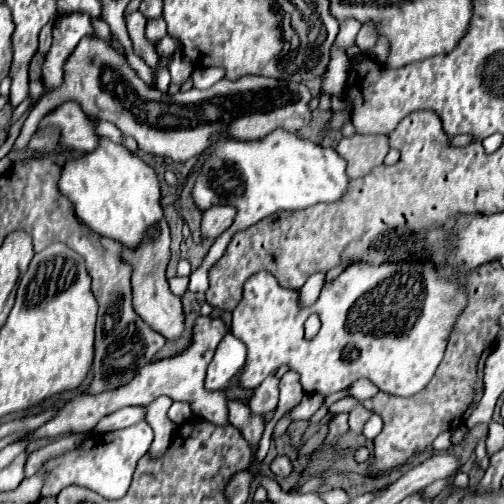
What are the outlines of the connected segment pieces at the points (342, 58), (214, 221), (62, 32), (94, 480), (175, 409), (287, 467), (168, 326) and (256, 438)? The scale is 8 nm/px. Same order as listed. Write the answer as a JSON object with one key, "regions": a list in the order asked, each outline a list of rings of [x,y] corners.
{"regions":[[[[334,44],[332,60],[330,60],[328,72],[322,80],[322,90],[328,90],[328,96],[338,96],[344,92],[344,86],[348,80],[348,66],[350,66],[350,60],[348,60],[346,52],[342,52],[338,44]]],[[[214,206],[202,214],[202,238],[204,240],[214,240],[218,238],[232,222],[234,222],[236,210],[230,206]]],[[[86,12],[60,16],[54,22],[52,36],[54,36],[54,40],[44,58],[44,66],[42,66],[42,82],[46,86],[46,92],[52,92],[62,84],[64,64],[68,62],[68,58],[74,52],[74,48],[78,46],[78,42],[86,36],[88,38],[94,36],[92,20]]],[[[144,420],[124,430],[116,430],[108,434],[90,434],[78,448],[64,452],[56,458],[50,458],[42,464],[38,474],[48,474],[48,476],[44,480],[40,496],[42,498],[58,496],[60,490],[74,484],[74,486],[90,488],[106,500],[118,500],[128,492],[134,468],[138,460],[148,452],[152,440],[154,440],[154,432]]],[[[174,402],[168,410],[168,418],[174,422],[174,424],[182,424],[190,418],[190,406],[186,402]]],[[[276,456],[274,462],[270,464],[270,470],[274,472],[274,476],[282,476],[286,478],[292,472],[292,462],[288,456]]],[[[166,220],[160,224],[160,234],[156,242],[144,242],[136,250],[122,252],[122,260],[132,266],[132,306],[142,316],[146,324],[150,324],[156,332],[166,336],[168,340],[174,340],[184,330],[184,312],[180,298],[174,296],[168,288],[166,280],[166,264],[170,260],[170,228]]],[[[228,402],[228,422],[240,430],[240,434],[252,444],[258,446],[262,432],[264,432],[264,420],[262,416],[256,416],[250,412],[250,406],[244,402]]]]}

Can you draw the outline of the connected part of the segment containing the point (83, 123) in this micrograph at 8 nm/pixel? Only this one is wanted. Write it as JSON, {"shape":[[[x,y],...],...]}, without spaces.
{"shape":[[[64,102],[52,112],[48,112],[40,126],[56,126],[62,132],[62,144],[66,144],[72,150],[92,152],[98,146],[98,134],[92,124],[92,120],[86,118],[86,114],[80,110],[76,102]]]}

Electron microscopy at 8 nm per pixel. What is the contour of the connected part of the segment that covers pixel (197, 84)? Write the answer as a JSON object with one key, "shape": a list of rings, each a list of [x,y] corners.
{"shape":[[[196,68],[192,72],[192,82],[194,82],[194,88],[210,88],[212,84],[216,84],[218,80],[224,78],[224,70],[222,68]]]}

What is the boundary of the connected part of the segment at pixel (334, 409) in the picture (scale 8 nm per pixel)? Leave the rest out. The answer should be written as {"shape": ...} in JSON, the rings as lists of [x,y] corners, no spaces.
{"shape":[[[348,396],[331,405],[329,407],[329,412],[333,415],[339,413],[348,413],[354,407],[354,404],[356,404],[354,397]]]}

